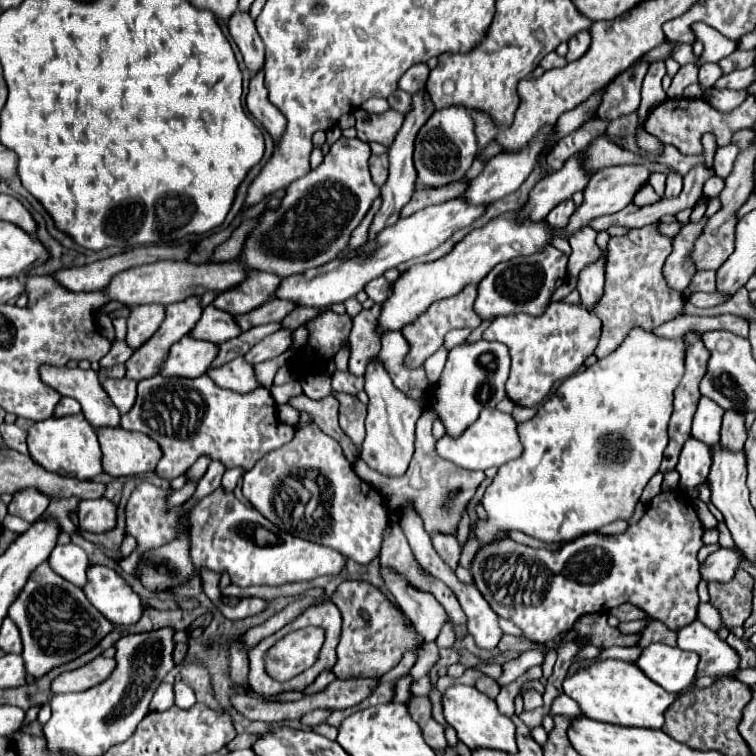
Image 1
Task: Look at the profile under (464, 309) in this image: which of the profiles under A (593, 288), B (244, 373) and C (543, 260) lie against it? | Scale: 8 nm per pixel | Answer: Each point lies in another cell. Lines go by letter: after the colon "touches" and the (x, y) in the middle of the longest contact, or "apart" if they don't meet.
A: apart
B: apart
C: touches (474, 302)

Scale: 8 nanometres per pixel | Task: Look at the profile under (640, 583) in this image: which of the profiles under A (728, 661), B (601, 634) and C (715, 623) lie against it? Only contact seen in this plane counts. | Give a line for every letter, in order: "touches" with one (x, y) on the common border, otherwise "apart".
A: touches (685, 624)
B: touches (587, 614)
C: touches (696, 610)

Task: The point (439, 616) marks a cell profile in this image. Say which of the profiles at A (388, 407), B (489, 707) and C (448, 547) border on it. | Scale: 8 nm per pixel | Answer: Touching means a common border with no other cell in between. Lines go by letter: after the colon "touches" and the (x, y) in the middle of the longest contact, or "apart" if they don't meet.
A: apart
B: apart
C: apart

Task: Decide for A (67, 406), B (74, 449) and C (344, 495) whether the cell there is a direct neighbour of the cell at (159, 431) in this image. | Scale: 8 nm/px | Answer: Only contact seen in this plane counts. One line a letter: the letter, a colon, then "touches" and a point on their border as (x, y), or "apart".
A: apart
B: apart
C: touches (273, 451)

